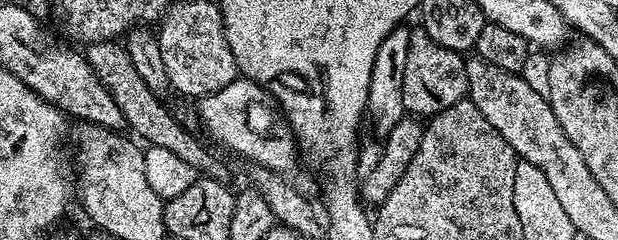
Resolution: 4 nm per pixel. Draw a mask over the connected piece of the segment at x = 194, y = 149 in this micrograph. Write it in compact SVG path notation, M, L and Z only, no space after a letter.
M121 42L89 44L84 54L89 64L92 65L96 77L100 77L104 89L108 89L108 93L112 93L112 101L116 101L116 105L120 105L123 124L127 128L131 127L135 131L133 134L143 144L168 149L169 152L186 161L188 165L192 165L192 168L207 179L222 181L227 178L225 165L212 152L206 151L205 145L192 132L185 131L174 120L173 113L165 107L167 104L155 97L152 89L148 89L148 85L144 85L140 73L136 73L136 65L132 65L132 57L128 57L126 48Z

